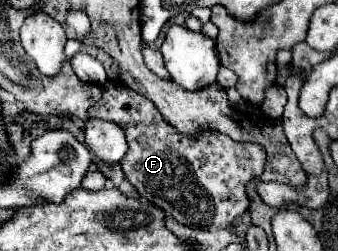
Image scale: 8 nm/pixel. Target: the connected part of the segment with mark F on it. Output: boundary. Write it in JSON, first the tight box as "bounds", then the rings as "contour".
{"bounds":[88,82,266,230],"contour":[[[114,82],[104,84],[102,100],[98,100],[88,114],[90,118],[112,120],[124,130],[128,152],[120,160],[120,166],[126,178],[134,184],[134,188],[142,198],[162,208],[168,216],[196,230],[218,230],[218,228],[232,228],[232,222],[248,210],[246,184],[252,178],[258,178],[266,168],[266,150],[260,144],[240,144],[220,132],[202,132],[196,138],[180,134],[160,116],[160,112],[154,108],[154,104],[150,104],[150,100],[138,96],[138,92],[126,86],[120,84],[114,86]]]}

